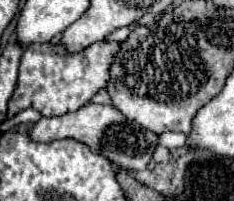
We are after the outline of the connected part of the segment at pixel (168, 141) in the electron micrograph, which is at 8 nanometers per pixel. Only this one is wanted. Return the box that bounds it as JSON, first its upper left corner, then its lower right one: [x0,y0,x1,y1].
[158,131,186,149]

